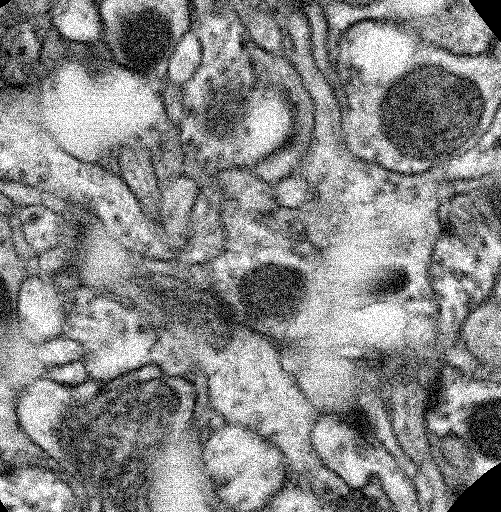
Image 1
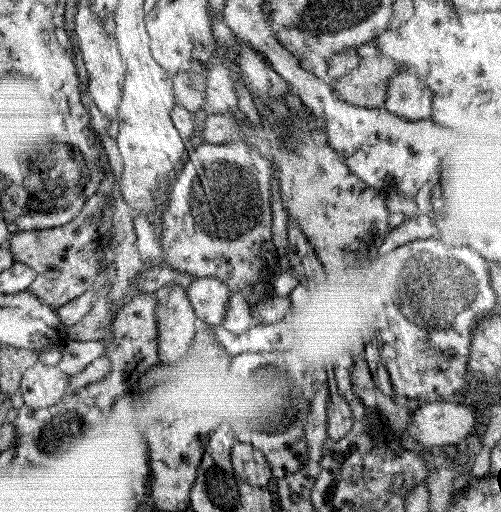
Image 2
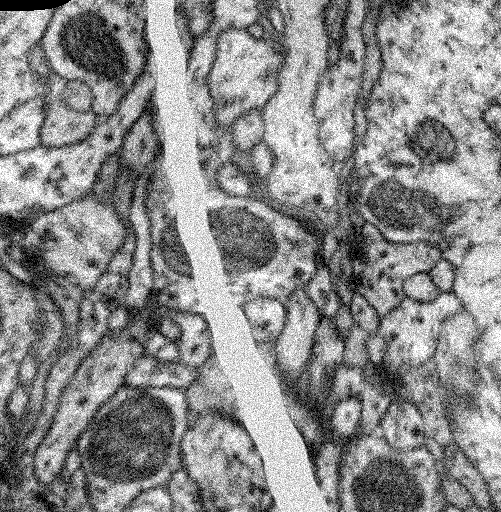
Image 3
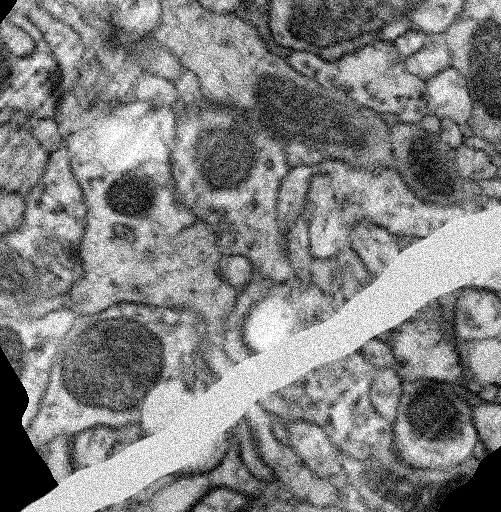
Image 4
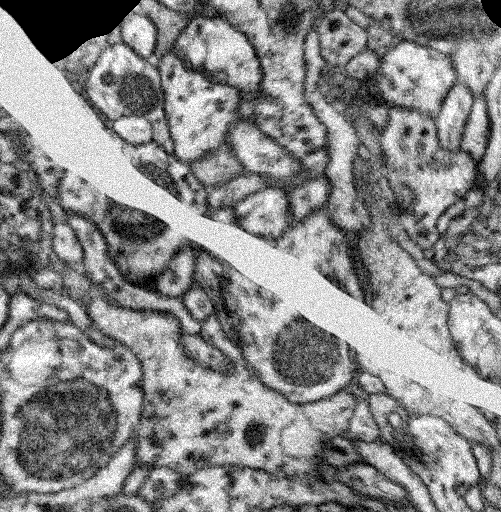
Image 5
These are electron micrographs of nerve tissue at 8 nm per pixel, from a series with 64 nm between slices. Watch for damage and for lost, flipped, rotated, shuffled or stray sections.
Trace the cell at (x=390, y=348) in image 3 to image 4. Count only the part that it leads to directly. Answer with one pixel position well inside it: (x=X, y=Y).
(x=450, y=98)

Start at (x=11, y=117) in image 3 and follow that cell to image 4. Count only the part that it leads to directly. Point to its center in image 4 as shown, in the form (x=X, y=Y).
(x=9, y=209)

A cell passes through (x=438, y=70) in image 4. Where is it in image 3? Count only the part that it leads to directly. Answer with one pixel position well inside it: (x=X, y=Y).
(x=420, y=288)

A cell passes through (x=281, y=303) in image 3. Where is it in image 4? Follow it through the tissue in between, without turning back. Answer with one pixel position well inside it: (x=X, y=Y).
(x=298, y=251)

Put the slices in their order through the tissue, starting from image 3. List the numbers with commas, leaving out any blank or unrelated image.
3, 2, 5, 1, 4

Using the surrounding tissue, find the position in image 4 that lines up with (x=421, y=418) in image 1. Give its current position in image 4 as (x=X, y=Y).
(x=61, y=63)

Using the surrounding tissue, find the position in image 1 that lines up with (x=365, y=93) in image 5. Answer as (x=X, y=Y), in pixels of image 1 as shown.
(x=79, y=271)

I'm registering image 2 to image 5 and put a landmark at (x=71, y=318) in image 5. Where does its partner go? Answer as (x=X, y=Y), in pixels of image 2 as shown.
(x=380, y=373)

